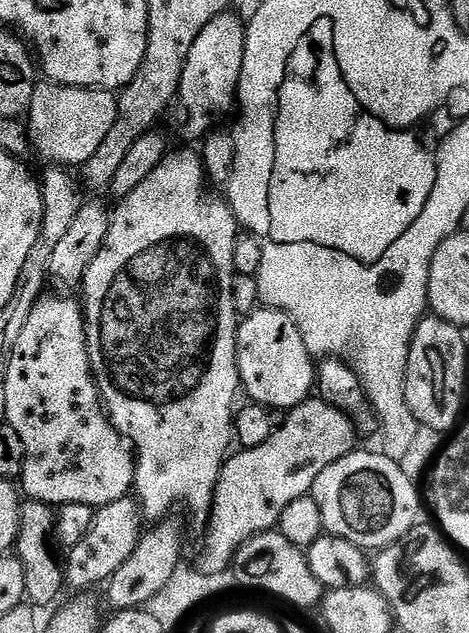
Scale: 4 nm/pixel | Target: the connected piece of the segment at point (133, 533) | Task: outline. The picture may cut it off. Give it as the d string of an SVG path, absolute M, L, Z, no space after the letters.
M131 495L109 504L101 504L96 509L96 517L90 526L90 534L78 542L78 546L66 552L66 584L69 589L92 590L95 584L103 585L112 579L113 574L134 554L142 535L142 513L140 505Z

